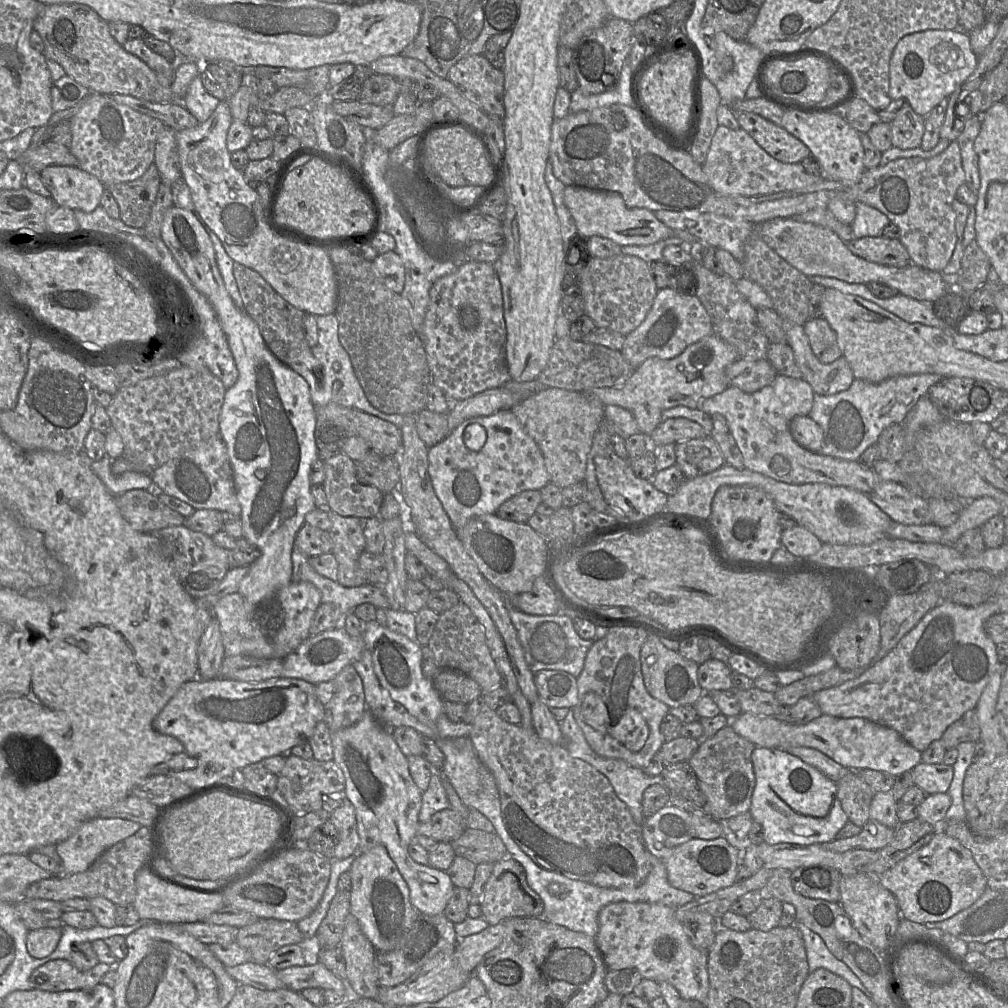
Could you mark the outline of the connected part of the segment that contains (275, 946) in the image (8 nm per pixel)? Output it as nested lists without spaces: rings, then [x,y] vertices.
[[[258,919],[250,925],[239,928],[235,942],[251,953],[250,962],[265,965],[279,948],[299,944],[303,940],[297,922]]]

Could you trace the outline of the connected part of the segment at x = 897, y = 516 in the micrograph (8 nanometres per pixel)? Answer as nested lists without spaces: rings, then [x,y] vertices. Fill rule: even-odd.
[[[777,374],[770,384],[753,393],[729,386],[723,392],[703,400],[699,408],[710,416],[724,416],[742,453],[744,468],[789,484],[824,483],[851,488],[869,498],[892,522],[904,525],[931,524],[926,499],[913,494],[901,484],[881,479],[872,469],[861,467],[855,460],[811,452],[793,439],[790,421],[796,416],[808,416],[813,399],[814,391],[806,380]]]

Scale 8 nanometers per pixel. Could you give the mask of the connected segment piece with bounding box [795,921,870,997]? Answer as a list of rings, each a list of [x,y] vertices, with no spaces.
[[[796,921],[795,926],[799,929],[804,940],[810,973],[818,968],[827,969],[847,980],[853,987],[861,989],[870,997],[870,992],[863,985],[861,980],[844,962],[837,959],[829,951],[826,944],[818,934],[811,931],[807,926],[800,922]]]

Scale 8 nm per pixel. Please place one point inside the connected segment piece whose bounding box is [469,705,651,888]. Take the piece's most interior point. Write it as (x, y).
(564, 814)

